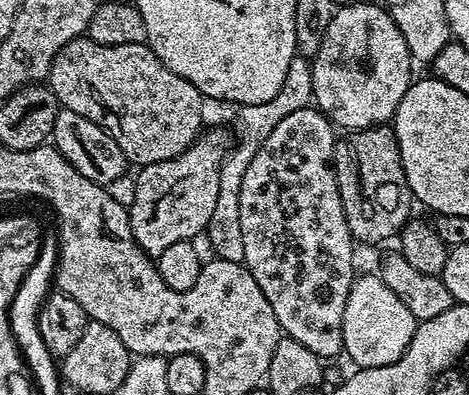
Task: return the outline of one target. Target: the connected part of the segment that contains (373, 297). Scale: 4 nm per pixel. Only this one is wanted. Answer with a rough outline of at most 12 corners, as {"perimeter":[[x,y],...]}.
{"perimeter":[[355,276],[345,356],[396,363],[418,322],[381,276]]}

